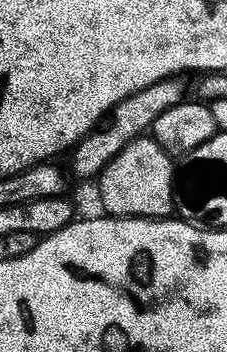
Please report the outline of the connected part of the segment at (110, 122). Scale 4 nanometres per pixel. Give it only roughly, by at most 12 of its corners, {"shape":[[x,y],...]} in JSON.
{"shape":[[182,78],[116,102],[69,153],[69,171],[93,181],[164,110],[187,99]]}

